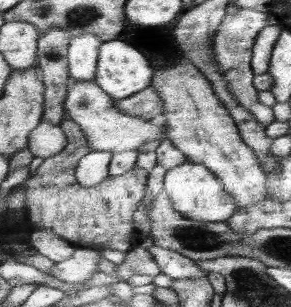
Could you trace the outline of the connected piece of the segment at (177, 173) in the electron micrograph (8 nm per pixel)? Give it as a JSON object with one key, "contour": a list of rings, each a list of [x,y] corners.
{"contour":[[[189,160],[175,169],[168,170],[165,189],[174,202],[175,210],[199,222],[227,222],[240,211],[235,197],[227,193],[223,180],[202,163]]]}

